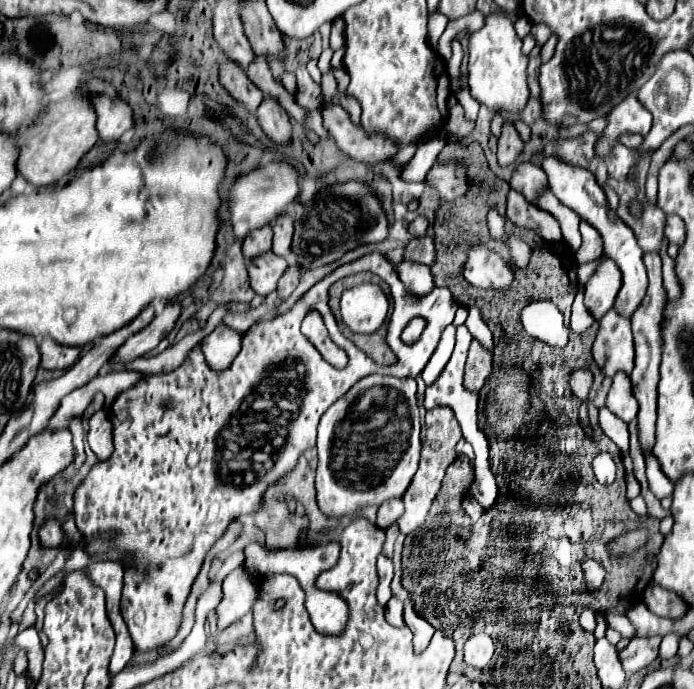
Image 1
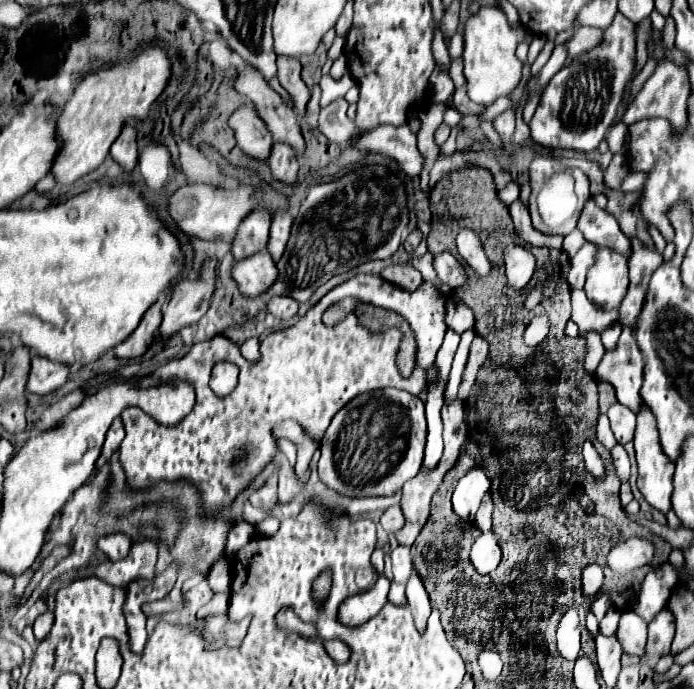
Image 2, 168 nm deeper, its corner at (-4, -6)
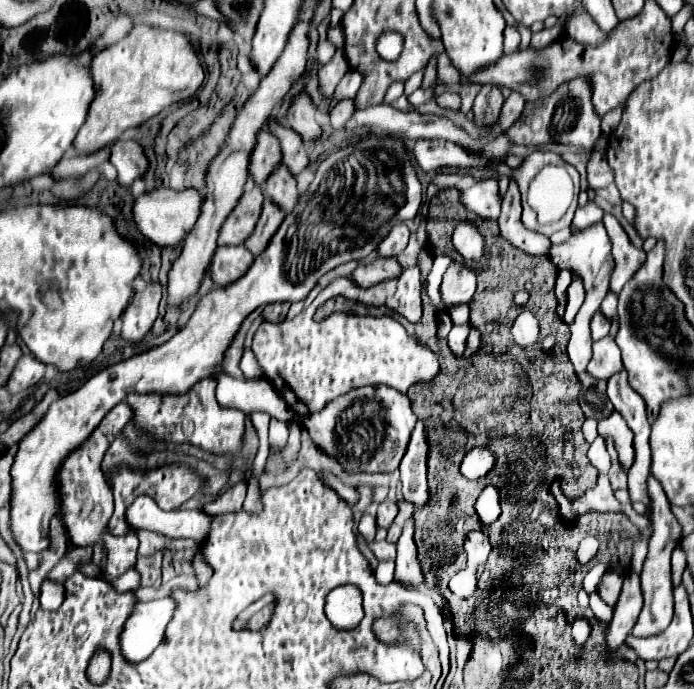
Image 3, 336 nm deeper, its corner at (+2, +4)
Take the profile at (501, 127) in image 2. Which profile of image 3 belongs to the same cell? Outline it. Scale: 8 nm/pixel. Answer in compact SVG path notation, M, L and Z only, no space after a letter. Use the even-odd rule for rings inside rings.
M483 84L477 98L475 98L475 104L473 104L473 112L475 112L473 122L479 128L493 124L497 120L497 116L499 116L501 106L503 106L503 94L501 94L499 86Z

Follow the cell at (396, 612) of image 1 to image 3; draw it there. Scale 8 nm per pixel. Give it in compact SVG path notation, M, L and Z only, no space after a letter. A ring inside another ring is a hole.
M381 560L379 566L375 568L375 578L379 584L389 584L393 582L393 572L395 572L395 562Z

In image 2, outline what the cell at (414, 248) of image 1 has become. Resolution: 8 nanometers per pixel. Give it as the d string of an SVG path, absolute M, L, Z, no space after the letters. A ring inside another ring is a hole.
M447 250L433 256L433 270L437 274L437 280L443 282L443 284L447 284L451 290L467 286L467 278L465 278L463 266Z

